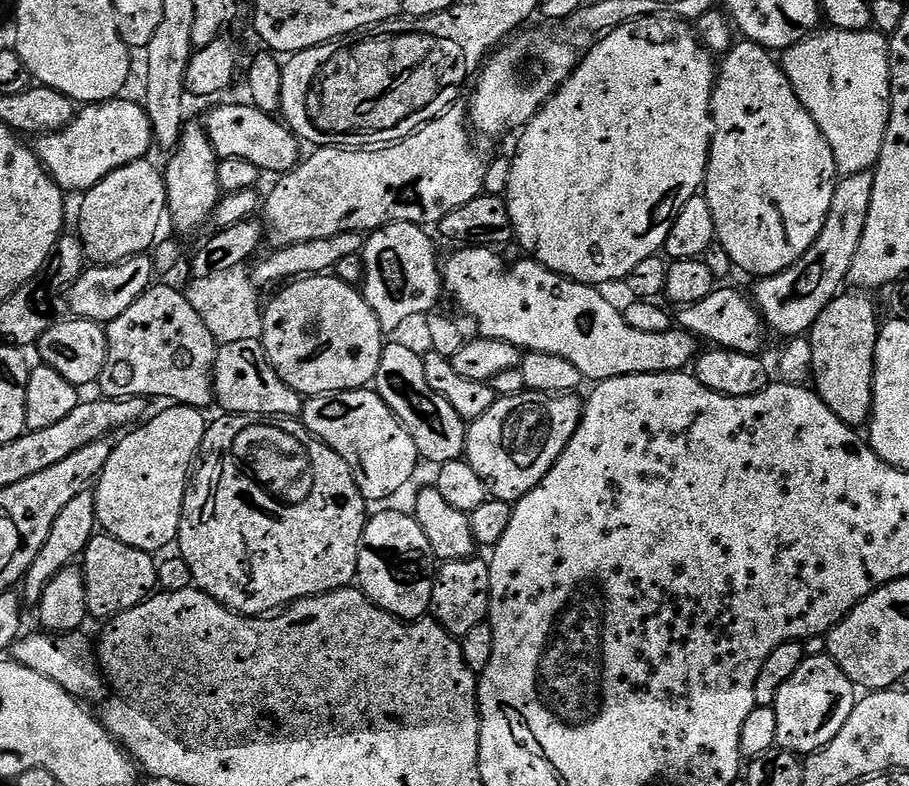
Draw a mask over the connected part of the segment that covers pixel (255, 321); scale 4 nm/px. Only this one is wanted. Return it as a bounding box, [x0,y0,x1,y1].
[187,266,264,343]

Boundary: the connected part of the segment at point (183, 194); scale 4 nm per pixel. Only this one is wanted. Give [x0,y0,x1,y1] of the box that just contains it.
[163,123,221,232]

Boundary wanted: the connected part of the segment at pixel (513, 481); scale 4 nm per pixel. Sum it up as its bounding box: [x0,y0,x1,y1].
[464,392,584,505]

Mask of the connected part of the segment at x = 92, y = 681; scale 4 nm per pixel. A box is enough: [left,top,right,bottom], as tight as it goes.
[11,632,108,702]

